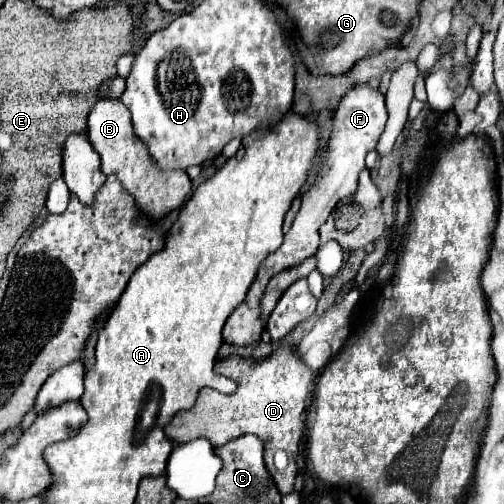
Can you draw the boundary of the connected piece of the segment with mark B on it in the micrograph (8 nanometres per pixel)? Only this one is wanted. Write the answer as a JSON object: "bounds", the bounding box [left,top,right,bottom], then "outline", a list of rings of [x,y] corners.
{"bounds":[89,100,191,218],"outline":[[[99,100],[89,114],[89,142],[101,156],[101,170],[105,176],[115,174],[123,188],[133,196],[135,206],[149,218],[163,218],[175,208],[181,208],[191,194],[191,180],[185,170],[161,172],[153,164],[145,144],[137,138],[131,126],[131,112],[121,104],[121,100]]]}

